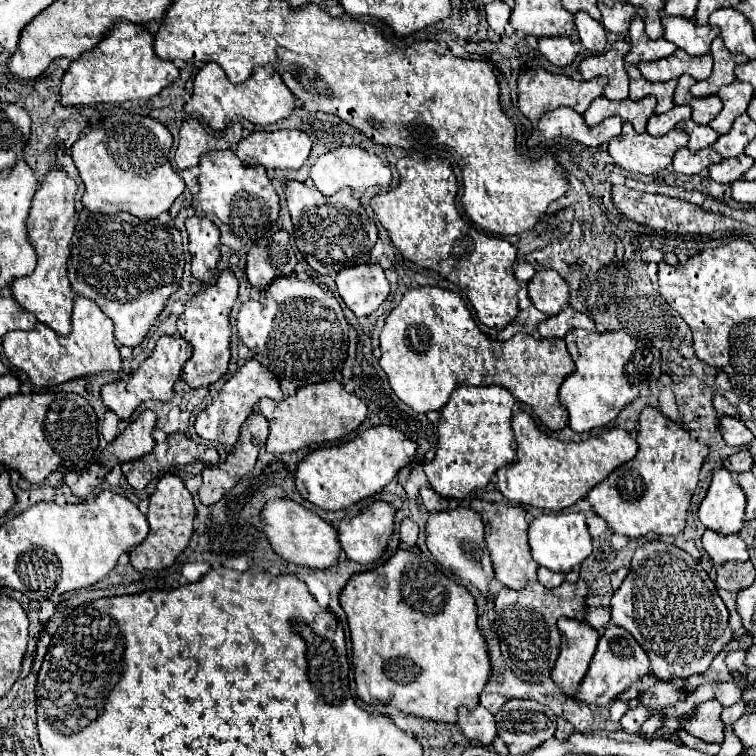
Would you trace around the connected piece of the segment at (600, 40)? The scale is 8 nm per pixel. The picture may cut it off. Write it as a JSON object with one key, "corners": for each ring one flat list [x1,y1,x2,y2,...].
{"corners":[[586,12,576,14,576,30,582,40,582,48,590,50,592,54,600,54,606,48,606,28,590,18]]}

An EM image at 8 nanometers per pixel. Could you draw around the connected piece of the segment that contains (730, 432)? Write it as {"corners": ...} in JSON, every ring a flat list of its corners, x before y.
{"corners":[[722,416,718,418,718,430,726,444,730,446,748,446,754,440,754,434,744,426,744,422,736,416]]}

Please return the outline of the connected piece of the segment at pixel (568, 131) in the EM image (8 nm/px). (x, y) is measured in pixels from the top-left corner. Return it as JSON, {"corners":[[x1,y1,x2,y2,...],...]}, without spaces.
{"corners":[[564,106,546,112,538,122,538,130,544,138,570,138,586,146,600,146,620,134,622,120,612,116,606,118,600,126,588,126,582,114]]}

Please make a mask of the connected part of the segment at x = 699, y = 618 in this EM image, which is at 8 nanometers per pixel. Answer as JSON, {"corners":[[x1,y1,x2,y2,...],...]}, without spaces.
{"corners":[[660,540,646,542,634,552,630,572,612,596,610,612,612,622,626,628,638,640,650,658,652,674,664,682,674,682,692,674,704,674,710,668,714,656,720,654,722,648,734,638,734,630,728,624,728,608,724,606,714,582,698,564,698,560,694,560,688,552]]}

